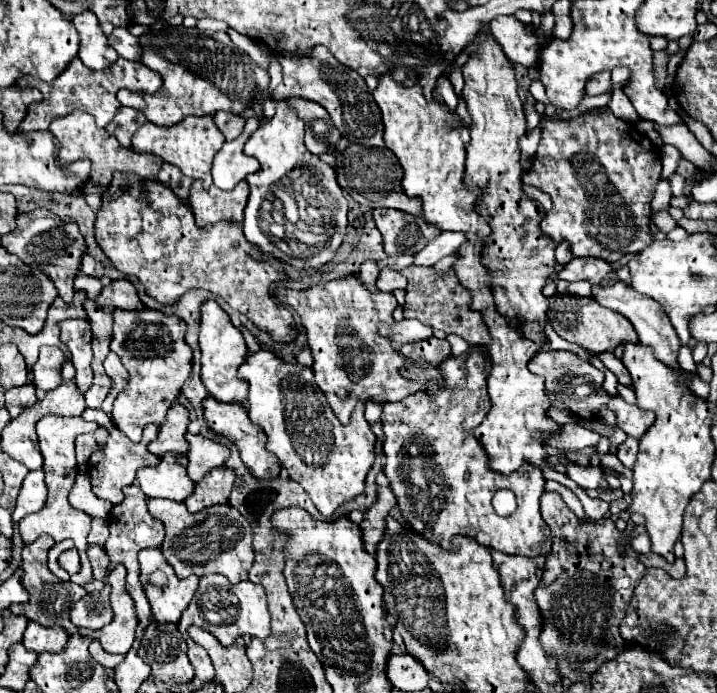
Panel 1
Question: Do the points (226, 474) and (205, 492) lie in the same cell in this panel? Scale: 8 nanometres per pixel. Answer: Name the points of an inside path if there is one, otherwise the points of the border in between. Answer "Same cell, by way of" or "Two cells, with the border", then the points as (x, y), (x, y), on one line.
Same cell, by way of (225, 482)

